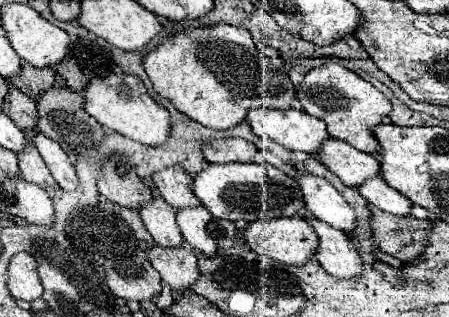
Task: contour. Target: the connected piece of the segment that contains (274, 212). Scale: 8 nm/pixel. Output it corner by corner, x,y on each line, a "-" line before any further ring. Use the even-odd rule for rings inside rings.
224,163
210,165
194,177
192,191
200,197
202,205
218,219
246,221
294,217
304,207
304,197
298,181
268,163

